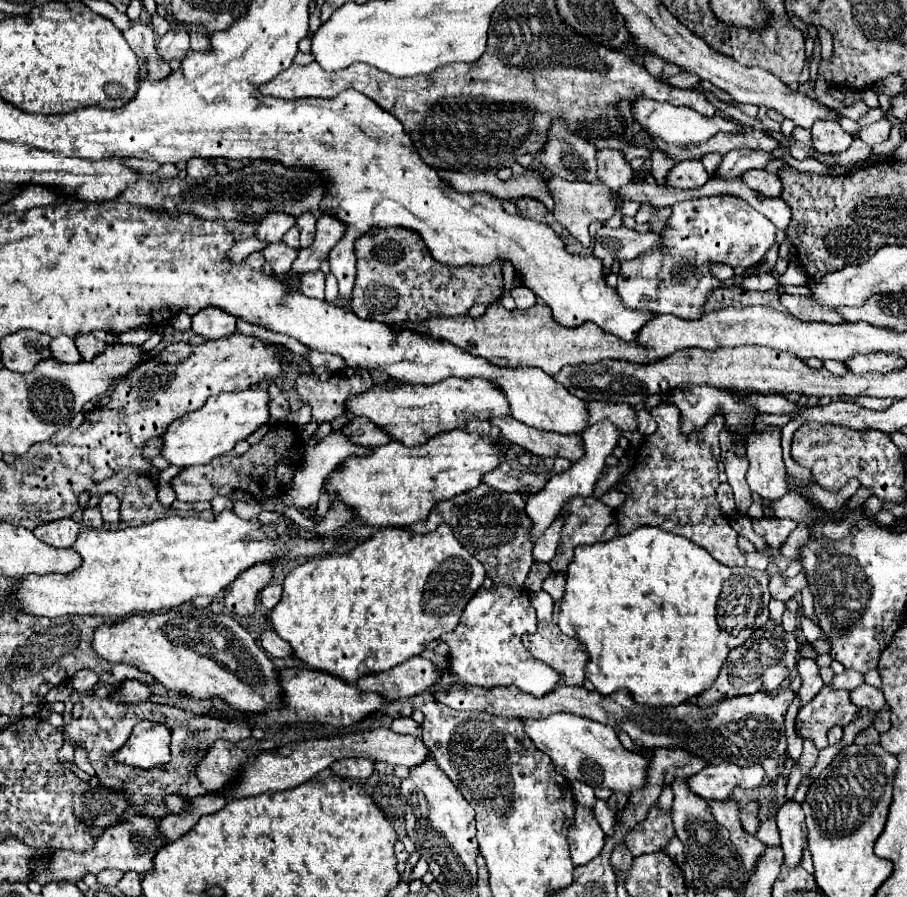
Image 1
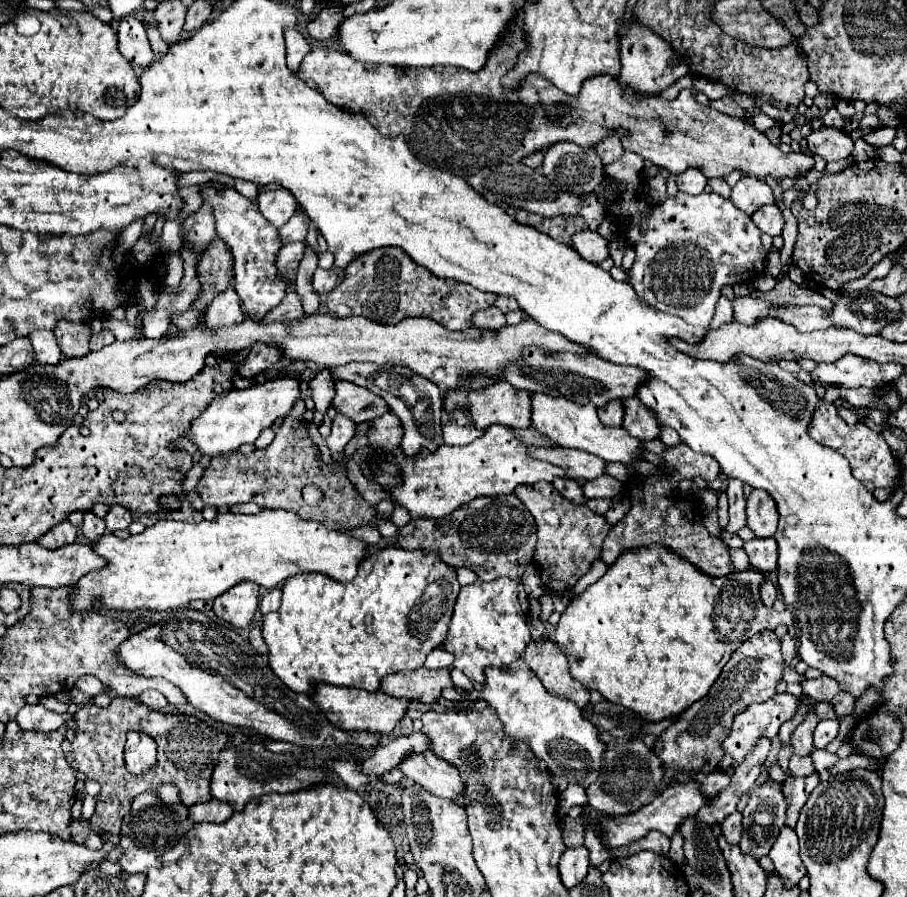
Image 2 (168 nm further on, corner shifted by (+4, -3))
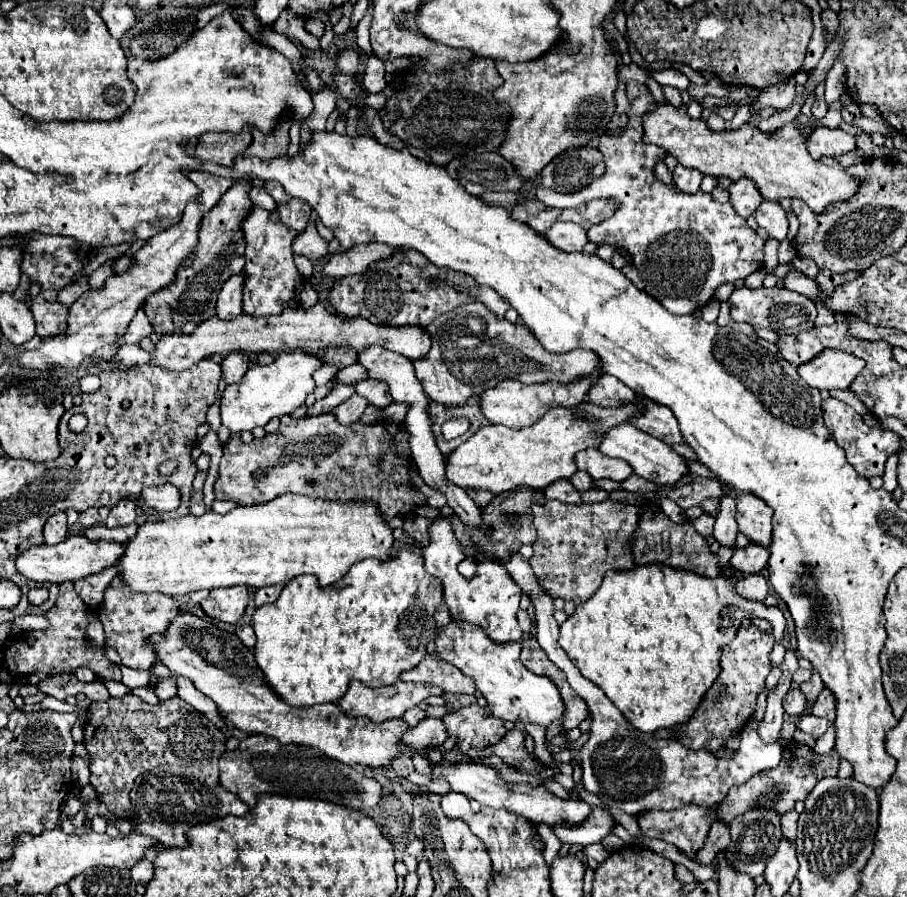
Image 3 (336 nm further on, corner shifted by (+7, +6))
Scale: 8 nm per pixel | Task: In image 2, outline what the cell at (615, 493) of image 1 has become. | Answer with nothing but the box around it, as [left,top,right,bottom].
[586,499,612,515]

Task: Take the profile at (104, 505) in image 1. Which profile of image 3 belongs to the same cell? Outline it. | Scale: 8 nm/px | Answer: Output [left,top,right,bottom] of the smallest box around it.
[105,500,137,528]

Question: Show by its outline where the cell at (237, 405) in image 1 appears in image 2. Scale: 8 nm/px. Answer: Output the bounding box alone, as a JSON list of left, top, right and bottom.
[188,377,298,457]

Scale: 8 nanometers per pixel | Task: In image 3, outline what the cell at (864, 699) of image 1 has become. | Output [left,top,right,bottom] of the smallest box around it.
[811,690,833,722]

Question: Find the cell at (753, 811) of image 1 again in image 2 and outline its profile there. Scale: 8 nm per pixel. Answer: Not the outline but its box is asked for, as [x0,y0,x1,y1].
[722,811,742,845]

